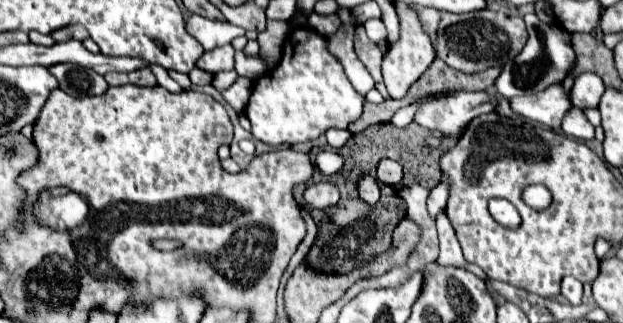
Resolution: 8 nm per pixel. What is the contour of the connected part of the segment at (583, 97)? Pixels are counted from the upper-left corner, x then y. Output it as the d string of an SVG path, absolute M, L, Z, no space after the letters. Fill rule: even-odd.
M582 73L576 77L570 101L578 109L596 109L600 103L600 97L604 93L604 83L594 73Z

